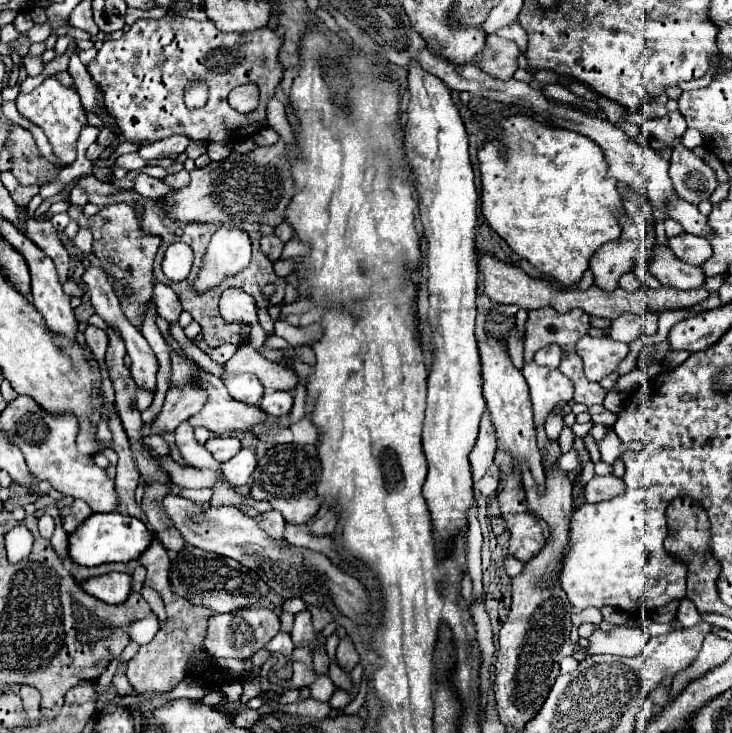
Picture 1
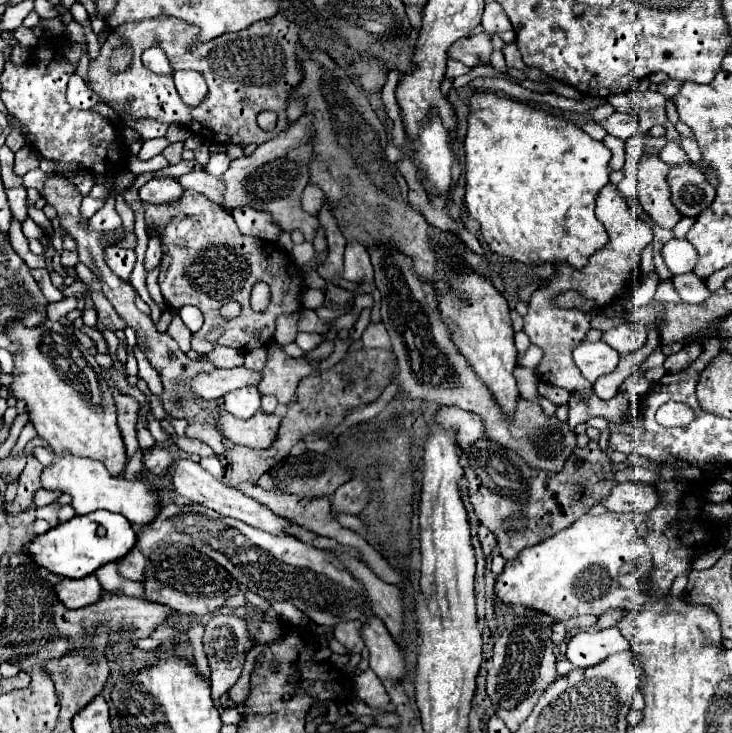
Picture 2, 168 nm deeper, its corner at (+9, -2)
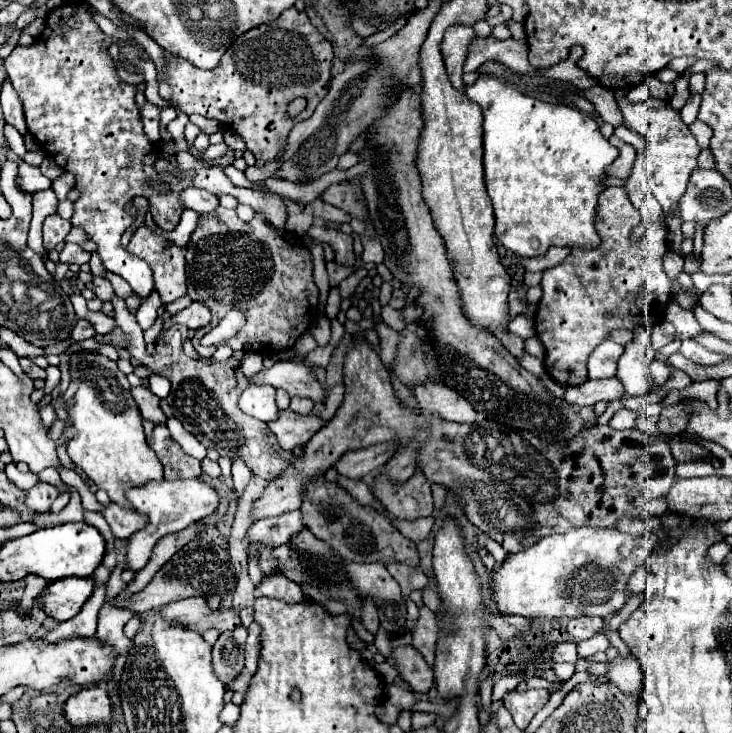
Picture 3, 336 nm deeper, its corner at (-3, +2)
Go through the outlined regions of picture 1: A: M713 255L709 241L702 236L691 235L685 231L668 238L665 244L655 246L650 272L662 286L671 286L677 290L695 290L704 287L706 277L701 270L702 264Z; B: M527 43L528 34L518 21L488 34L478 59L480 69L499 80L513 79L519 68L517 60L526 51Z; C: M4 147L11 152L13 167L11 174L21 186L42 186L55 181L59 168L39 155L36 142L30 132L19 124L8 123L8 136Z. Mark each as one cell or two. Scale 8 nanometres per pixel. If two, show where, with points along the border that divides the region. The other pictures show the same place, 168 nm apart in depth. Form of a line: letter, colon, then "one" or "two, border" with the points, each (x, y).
A: two, border (666, 242), (678, 258), (699, 267)
B: two, border (495, 33), (511, 39), (522, 52)
C: one

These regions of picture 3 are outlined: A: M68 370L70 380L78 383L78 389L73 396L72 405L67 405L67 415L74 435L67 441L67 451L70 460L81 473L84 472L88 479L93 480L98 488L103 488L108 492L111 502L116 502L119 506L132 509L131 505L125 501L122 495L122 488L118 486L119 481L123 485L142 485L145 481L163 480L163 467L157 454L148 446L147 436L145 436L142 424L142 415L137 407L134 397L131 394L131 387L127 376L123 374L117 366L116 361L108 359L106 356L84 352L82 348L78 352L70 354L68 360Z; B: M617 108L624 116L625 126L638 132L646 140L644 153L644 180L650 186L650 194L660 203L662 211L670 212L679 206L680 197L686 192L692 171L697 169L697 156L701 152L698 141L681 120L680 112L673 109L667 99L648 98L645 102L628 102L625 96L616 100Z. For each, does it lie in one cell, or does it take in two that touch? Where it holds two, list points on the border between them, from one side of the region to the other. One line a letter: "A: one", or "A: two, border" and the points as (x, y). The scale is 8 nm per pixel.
A: one
B: one

